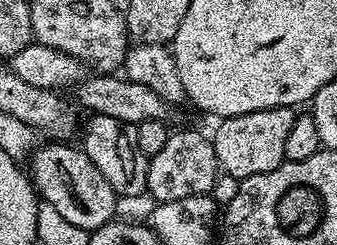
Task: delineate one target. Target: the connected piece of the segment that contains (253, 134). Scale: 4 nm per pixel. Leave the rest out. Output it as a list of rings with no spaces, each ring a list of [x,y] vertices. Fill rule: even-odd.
[[[269,108],[256,110],[252,114],[228,116],[222,124],[212,132],[216,158],[219,169],[243,180],[252,174],[264,174],[268,170],[276,170],[284,162],[284,145],[288,133],[292,131],[292,122],[296,115],[294,108]]]

